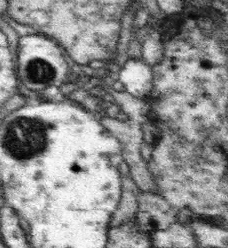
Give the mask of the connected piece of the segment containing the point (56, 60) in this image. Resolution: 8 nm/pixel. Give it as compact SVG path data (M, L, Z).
M22 36L18 44L18 74L20 81L29 90L43 92L48 86L60 87L67 74L71 74L64 54L52 38L46 36Z

